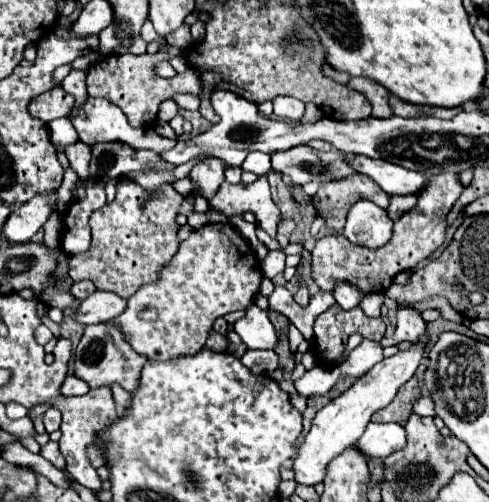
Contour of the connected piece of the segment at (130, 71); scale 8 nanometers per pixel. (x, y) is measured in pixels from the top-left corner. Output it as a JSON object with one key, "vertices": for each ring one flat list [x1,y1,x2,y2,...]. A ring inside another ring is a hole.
{"vertices":[[158,51,156,55,110,55,110,57,104,57,102,61,94,63,86,73,86,87,88,87,88,95,90,97,102,97,102,99,108,99,110,103,118,105,132,127,138,127,138,129,152,129,156,125,156,115,158,115,158,107,162,101,178,95,178,93,190,93,190,95,196,95,200,97,202,95,202,79,200,79,200,73,194,69,194,67,188,67,186,73,182,75,176,75,172,79,164,79,164,77,158,77,156,71,154,71,154,65,162,59,166,59,168,53,162,53]]}

